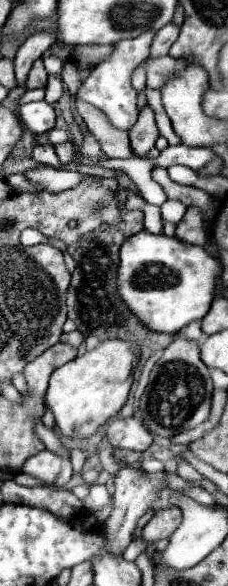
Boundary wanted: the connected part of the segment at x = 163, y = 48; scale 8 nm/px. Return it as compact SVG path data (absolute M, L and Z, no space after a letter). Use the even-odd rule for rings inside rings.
M169 23L167 27L159 29L153 37L153 43L151 43L151 51L149 51L149 57L155 59L155 57L163 57L163 55L169 55L169 49L173 45L173 41L177 39L179 35L179 27L175 27L173 23Z

